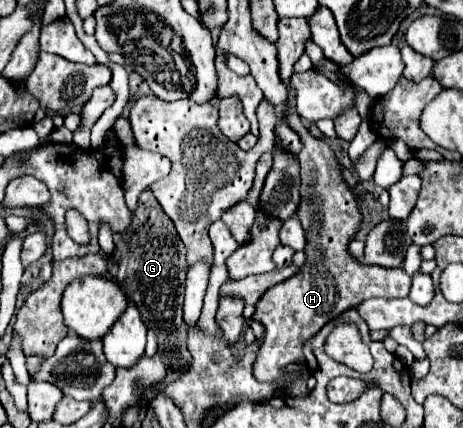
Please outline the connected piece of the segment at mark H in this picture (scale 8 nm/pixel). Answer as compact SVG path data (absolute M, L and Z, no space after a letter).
M279 18L279 40L275 42L279 52L279 76L289 90L285 124L299 134L303 144L297 156L301 176L301 202L295 216L305 230L307 260L299 268L299 272L291 276L291 280L271 286L259 298L259 304L255 304L253 318L265 326L265 338L253 366L253 376L259 382L283 380L281 368L291 362L303 362L303 344L345 310L361 304L367 298L405 298L411 288L411 276L403 268L359 264L359 260L349 254L349 242L363 222L357 196L351 186L345 184L341 164L335 158L333 150L323 140L311 136L309 130L301 124L301 118L295 112L295 92L291 92L293 64L303 54L305 42L309 38L311 32L303 18Z

